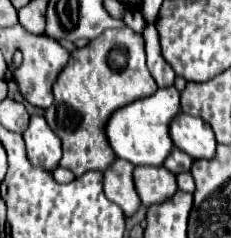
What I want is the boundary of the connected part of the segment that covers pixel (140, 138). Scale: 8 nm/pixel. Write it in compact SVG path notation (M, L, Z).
M158 89L154 95L134 101L116 109L106 123L106 137L116 157L130 161L132 165L162 165L172 151L172 139L168 135L170 121L180 111L180 93L170 89Z

